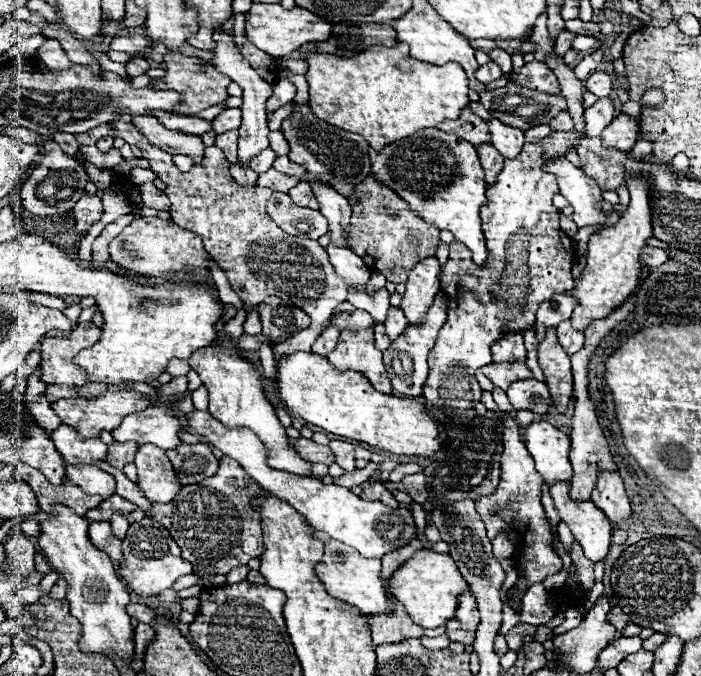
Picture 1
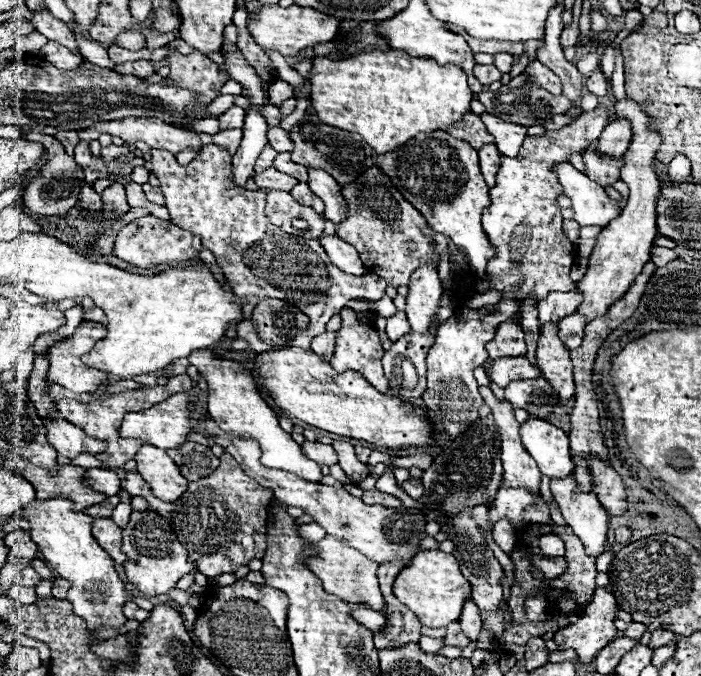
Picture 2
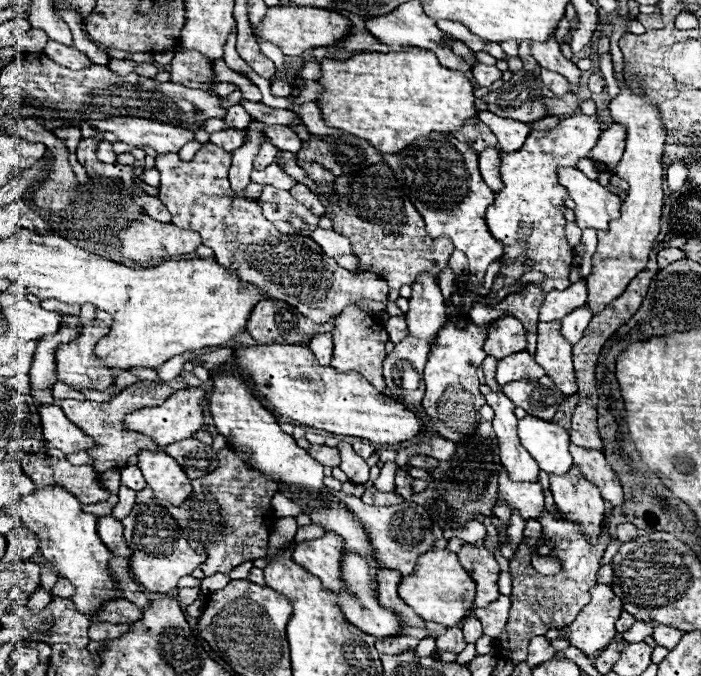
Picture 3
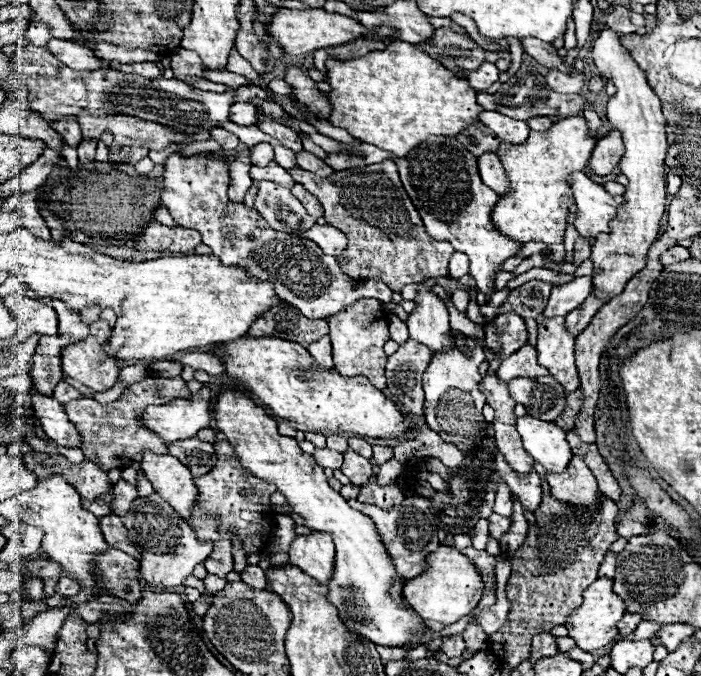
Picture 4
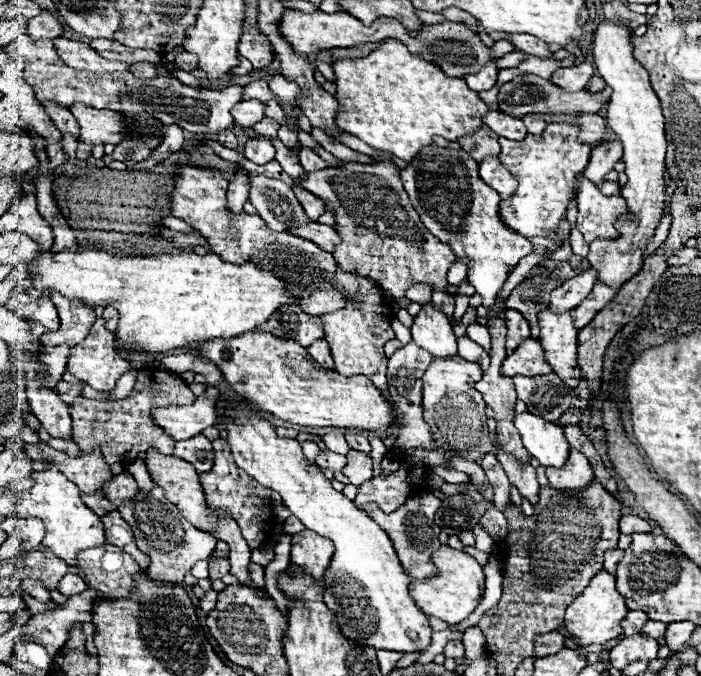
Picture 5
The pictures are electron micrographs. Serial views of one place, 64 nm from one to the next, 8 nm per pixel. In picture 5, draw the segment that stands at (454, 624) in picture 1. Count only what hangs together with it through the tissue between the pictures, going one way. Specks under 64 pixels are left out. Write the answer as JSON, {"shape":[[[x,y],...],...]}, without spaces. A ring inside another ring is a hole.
{"shape":[[[450,640],[444,648],[444,656],[446,658],[454,658],[454,660],[462,660],[464,658],[464,646],[462,640]]]}

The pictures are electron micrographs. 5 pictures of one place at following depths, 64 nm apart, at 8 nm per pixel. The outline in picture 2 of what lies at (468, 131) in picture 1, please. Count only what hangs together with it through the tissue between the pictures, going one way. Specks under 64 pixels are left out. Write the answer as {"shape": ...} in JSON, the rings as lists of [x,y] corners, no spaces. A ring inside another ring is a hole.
{"shape":[[[468,112],[468,116],[464,116],[464,120],[460,120],[460,124],[450,124],[444,130],[460,140],[470,142],[474,148],[482,148],[484,144],[492,144],[492,134],[488,134],[480,116],[476,116],[472,112]]]}

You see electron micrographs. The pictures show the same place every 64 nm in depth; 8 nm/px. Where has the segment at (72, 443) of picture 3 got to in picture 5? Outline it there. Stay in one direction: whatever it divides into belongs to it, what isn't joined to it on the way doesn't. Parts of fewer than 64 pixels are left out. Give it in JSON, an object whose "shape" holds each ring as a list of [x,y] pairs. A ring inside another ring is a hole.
{"shape":[[[12,358],[22,370],[26,370],[26,396],[32,408],[32,414],[40,420],[40,424],[48,430],[52,438],[72,440],[72,418],[68,416],[68,404],[60,400],[54,390],[42,386],[42,370],[44,366],[34,358],[26,362],[22,358]]]}

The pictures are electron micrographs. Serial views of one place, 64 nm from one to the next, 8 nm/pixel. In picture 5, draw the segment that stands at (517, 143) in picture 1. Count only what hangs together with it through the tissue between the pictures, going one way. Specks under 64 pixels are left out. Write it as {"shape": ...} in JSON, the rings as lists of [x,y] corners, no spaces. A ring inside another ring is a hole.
{"shape":[[[488,112],[488,116],[484,116],[484,124],[494,130],[498,136],[504,136],[508,140],[524,140],[528,130],[524,128],[522,120],[516,120],[512,116],[504,116],[502,112]]]}

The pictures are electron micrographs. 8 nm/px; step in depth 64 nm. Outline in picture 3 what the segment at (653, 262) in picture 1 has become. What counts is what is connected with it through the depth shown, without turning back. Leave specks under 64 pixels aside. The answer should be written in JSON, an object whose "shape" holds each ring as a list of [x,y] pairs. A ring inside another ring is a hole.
{"shape":[[[662,248],[662,250],[658,252],[658,256],[656,256],[660,268],[666,268],[668,264],[672,264],[672,262],[676,262],[676,260],[680,260],[680,258],[684,258],[684,252],[682,252],[680,248]]]}

